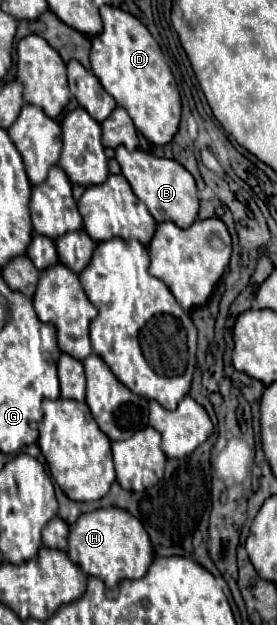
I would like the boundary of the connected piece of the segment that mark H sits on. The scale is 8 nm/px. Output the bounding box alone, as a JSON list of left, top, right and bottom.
[67,508,153,588]

